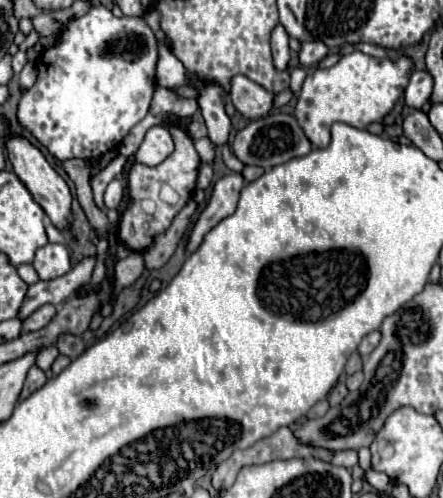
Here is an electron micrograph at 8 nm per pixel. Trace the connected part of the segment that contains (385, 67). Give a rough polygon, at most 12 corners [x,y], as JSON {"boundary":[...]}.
{"boundary":[[361,51],[307,73],[295,119],[315,147],[331,125],[389,115],[411,61]]}

